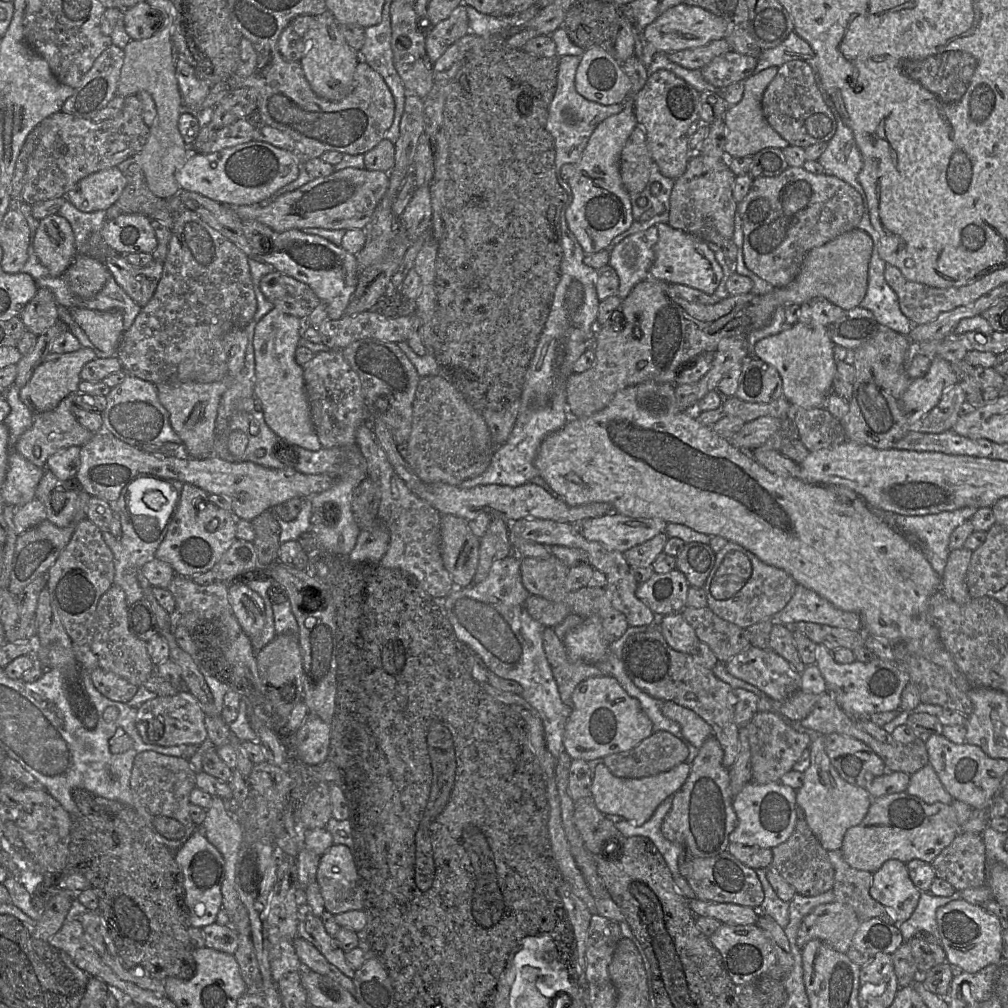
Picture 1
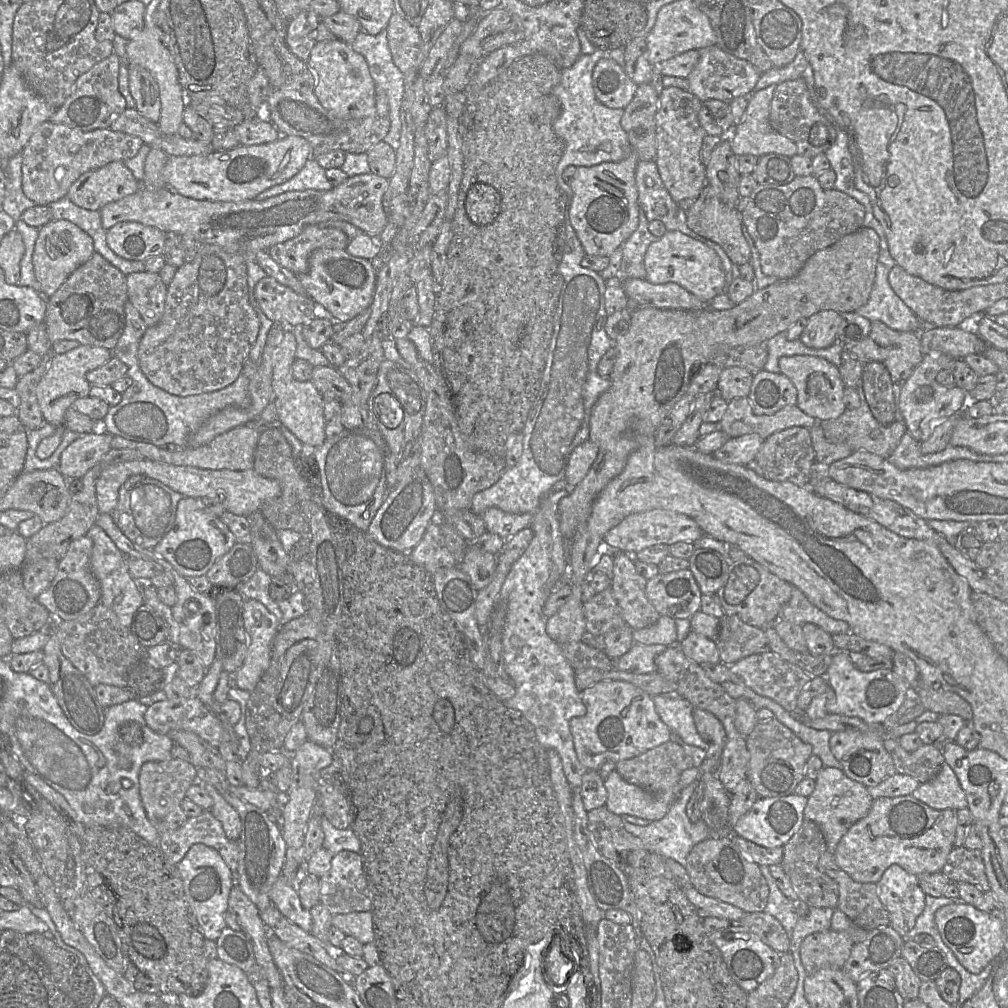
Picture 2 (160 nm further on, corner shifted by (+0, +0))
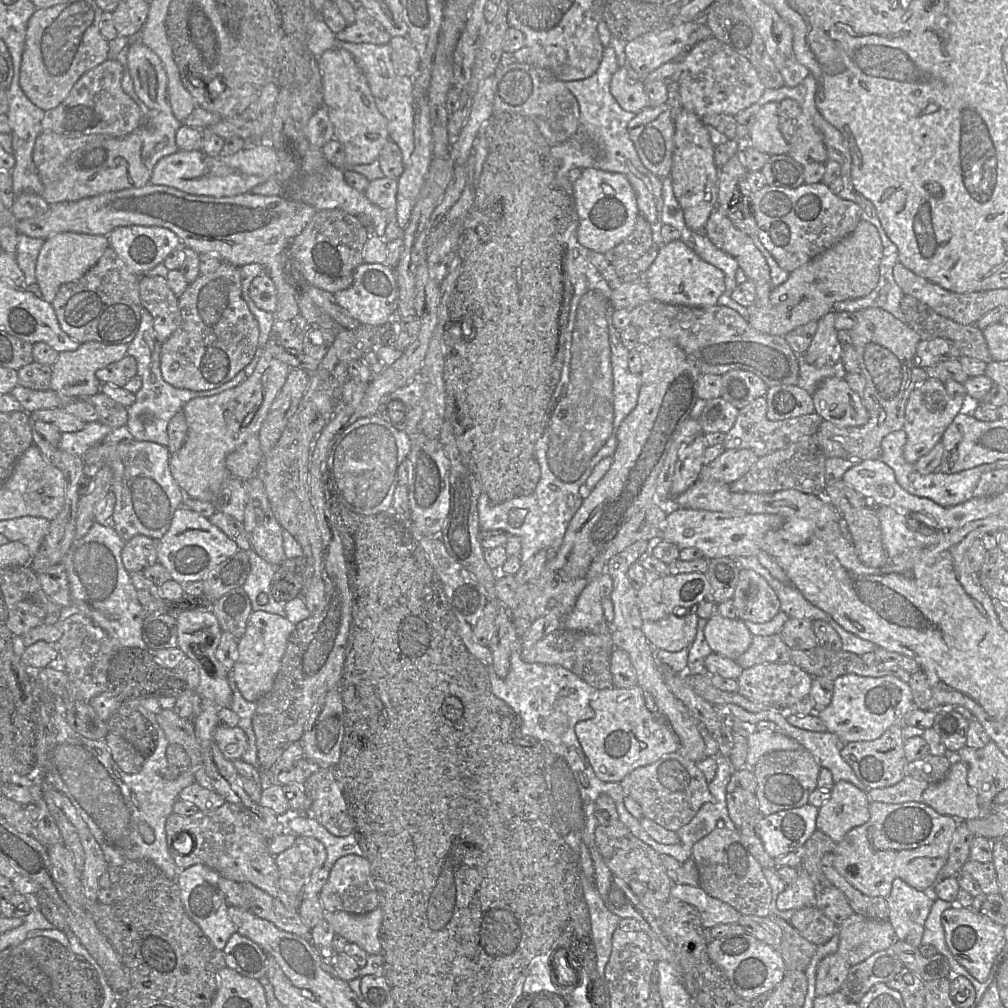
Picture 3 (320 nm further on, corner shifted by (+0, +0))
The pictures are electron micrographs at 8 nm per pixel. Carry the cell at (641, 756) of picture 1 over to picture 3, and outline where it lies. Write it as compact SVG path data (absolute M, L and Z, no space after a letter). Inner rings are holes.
M679 752L666 754L649 765L634 769L619 783L624 794L639 803L643 817L675 832L688 824L701 806L710 800L709 783L704 774L695 762Z

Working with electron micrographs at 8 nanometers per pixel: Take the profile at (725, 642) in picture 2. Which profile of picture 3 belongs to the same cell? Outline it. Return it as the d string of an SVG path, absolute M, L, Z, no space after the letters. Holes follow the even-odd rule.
M779 634L753 635L749 648L736 660L743 669L762 663L790 663L791 649Z

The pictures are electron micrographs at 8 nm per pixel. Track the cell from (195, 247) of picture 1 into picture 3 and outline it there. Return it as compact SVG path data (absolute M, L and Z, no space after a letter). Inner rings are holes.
M222 261L216 271L199 275L178 298L181 324L161 344L160 368L170 385L194 392L211 390L232 380L258 350L258 322L242 297L240 268Z

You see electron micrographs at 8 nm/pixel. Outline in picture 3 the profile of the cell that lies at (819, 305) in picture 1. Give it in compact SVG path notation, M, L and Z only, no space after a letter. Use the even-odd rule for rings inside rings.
M831 310L817 321L817 331L803 355L814 367L831 367L841 361L842 348L835 328L835 314Z

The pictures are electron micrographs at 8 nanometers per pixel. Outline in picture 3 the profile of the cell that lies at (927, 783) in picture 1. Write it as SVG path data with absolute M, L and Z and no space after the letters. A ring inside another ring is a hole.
M952 759L945 778L930 784L923 792L921 802L941 815L951 816L958 821L980 816L977 792L967 783L967 767L960 760Z

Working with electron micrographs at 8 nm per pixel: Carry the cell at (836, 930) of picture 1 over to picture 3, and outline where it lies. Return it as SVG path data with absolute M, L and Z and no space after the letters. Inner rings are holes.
M838 952L822 958L816 969L816 995L825 996L840 991L850 967Z

